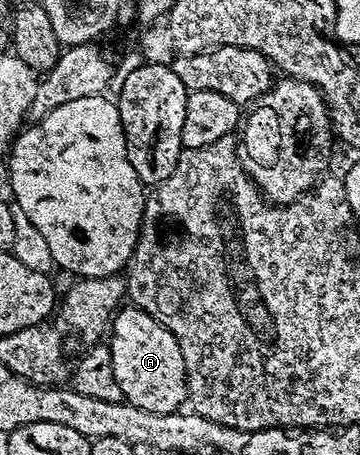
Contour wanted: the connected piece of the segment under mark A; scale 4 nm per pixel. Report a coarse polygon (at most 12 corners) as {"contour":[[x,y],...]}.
{"contour":[[123,306],[108,344],[125,402],[169,415],[187,398],[168,328]]}

